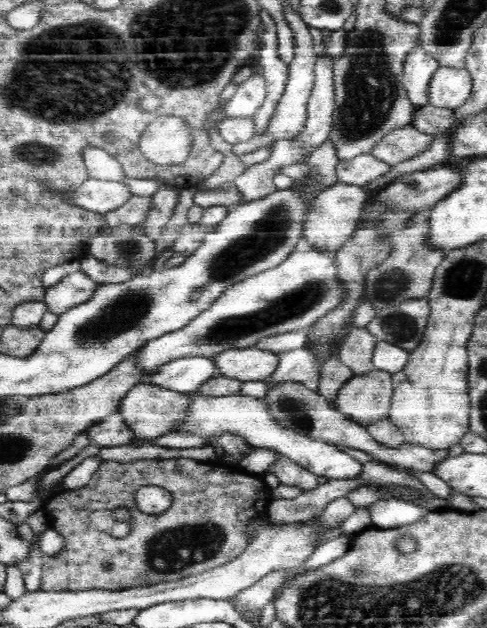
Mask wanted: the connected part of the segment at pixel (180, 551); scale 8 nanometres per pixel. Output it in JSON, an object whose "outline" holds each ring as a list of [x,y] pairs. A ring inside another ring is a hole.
{"outline":[[[177,458],[177,459],[139,459],[140,461],[135,461],[134,463],[119,463],[115,461],[104,461],[104,463],[97,469],[93,478],[84,487],[73,489],[73,490],[60,490],[56,494],[50,496],[43,504],[42,508],[48,514],[50,518],[50,525],[53,530],[57,530],[59,535],[65,539],[66,547],[61,551],[59,556],[51,558],[47,554],[43,554],[41,558],[41,587],[43,591],[83,591],[83,589],[133,589],[133,587],[139,587],[139,585],[157,585],[157,583],[167,583],[167,581],[175,581],[177,579],[183,579],[183,577],[189,577],[214,567],[219,567],[224,563],[229,563],[231,560],[239,557],[246,551],[249,545],[249,539],[245,539],[245,527],[249,521],[255,521],[257,517],[261,517],[265,513],[265,507],[269,503],[271,497],[270,493],[272,491],[264,481],[259,481],[259,479],[253,479],[248,475],[241,475],[241,473],[235,473],[235,471],[229,471],[229,469],[221,469],[221,467],[215,467],[211,471],[205,471],[201,473],[199,467],[200,463],[195,463],[193,459],[187,458]],[[155,485],[156,487],[163,487],[163,489],[169,491],[172,497],[172,504],[167,511],[159,514],[148,514],[143,513],[137,507],[137,502],[135,501],[135,493],[141,487]],[[118,507],[126,507],[130,511],[130,519],[128,521],[130,525],[130,532],[127,537],[123,539],[116,539],[112,537],[108,532],[102,532],[97,530],[97,528],[91,523],[89,517],[93,511],[103,511],[103,509],[109,509],[113,511]]]}

